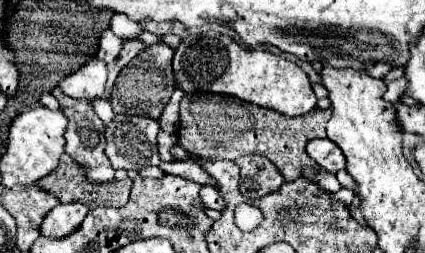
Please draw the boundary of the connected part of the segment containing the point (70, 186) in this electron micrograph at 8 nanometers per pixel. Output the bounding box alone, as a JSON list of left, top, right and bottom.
[39,153,131,209]

